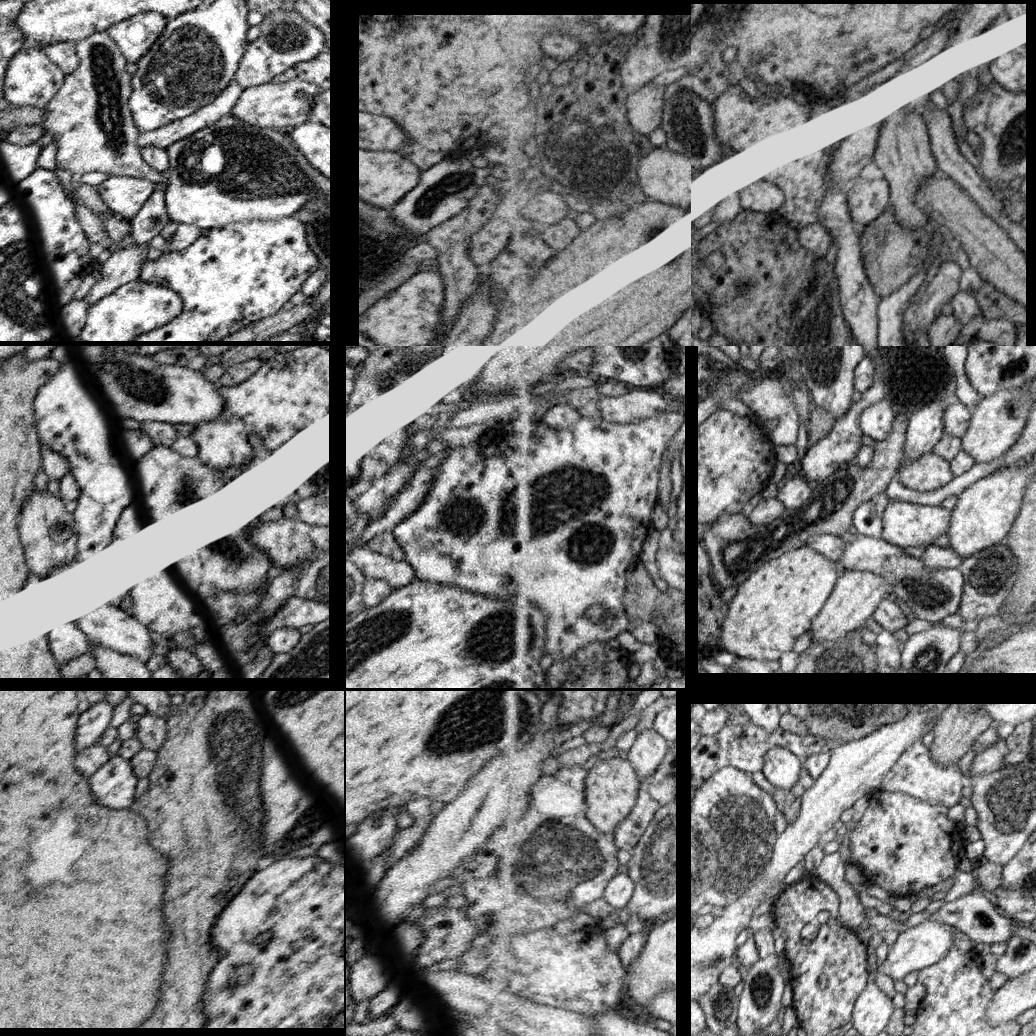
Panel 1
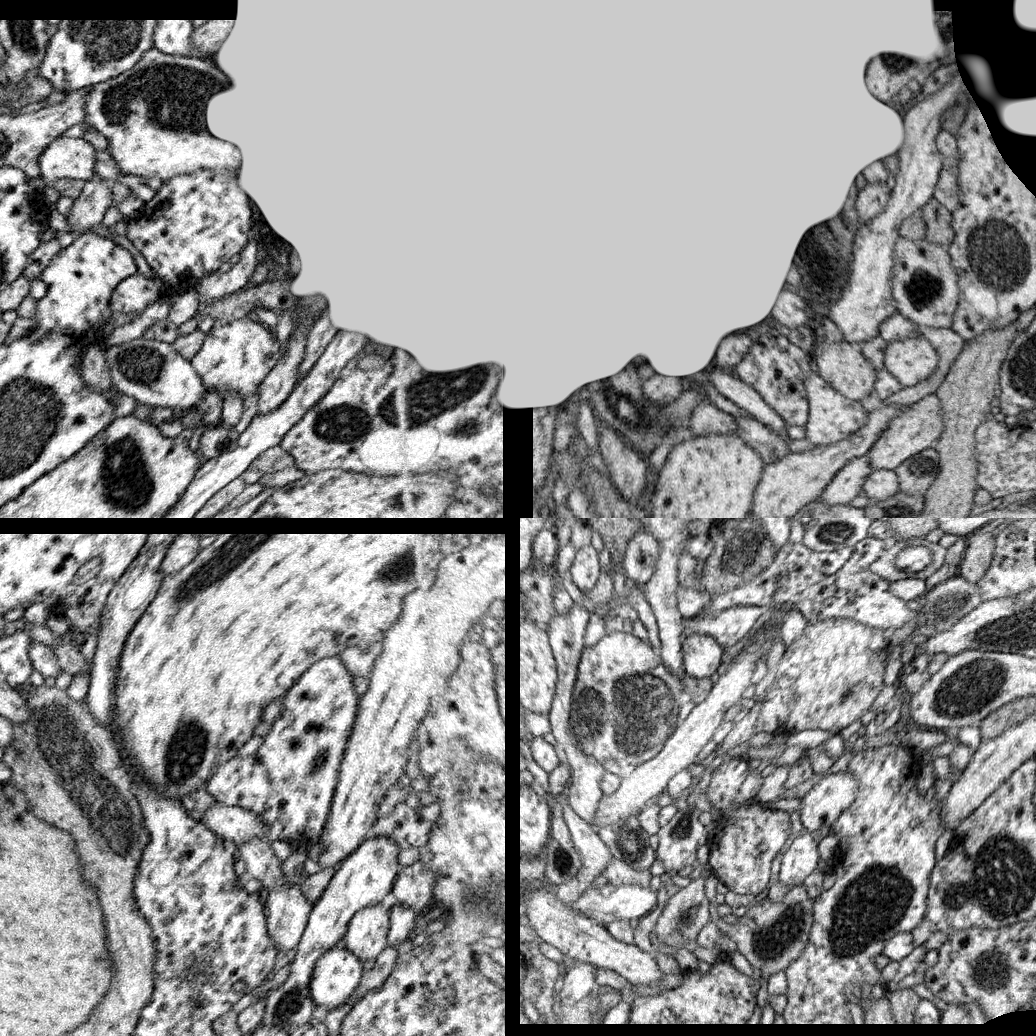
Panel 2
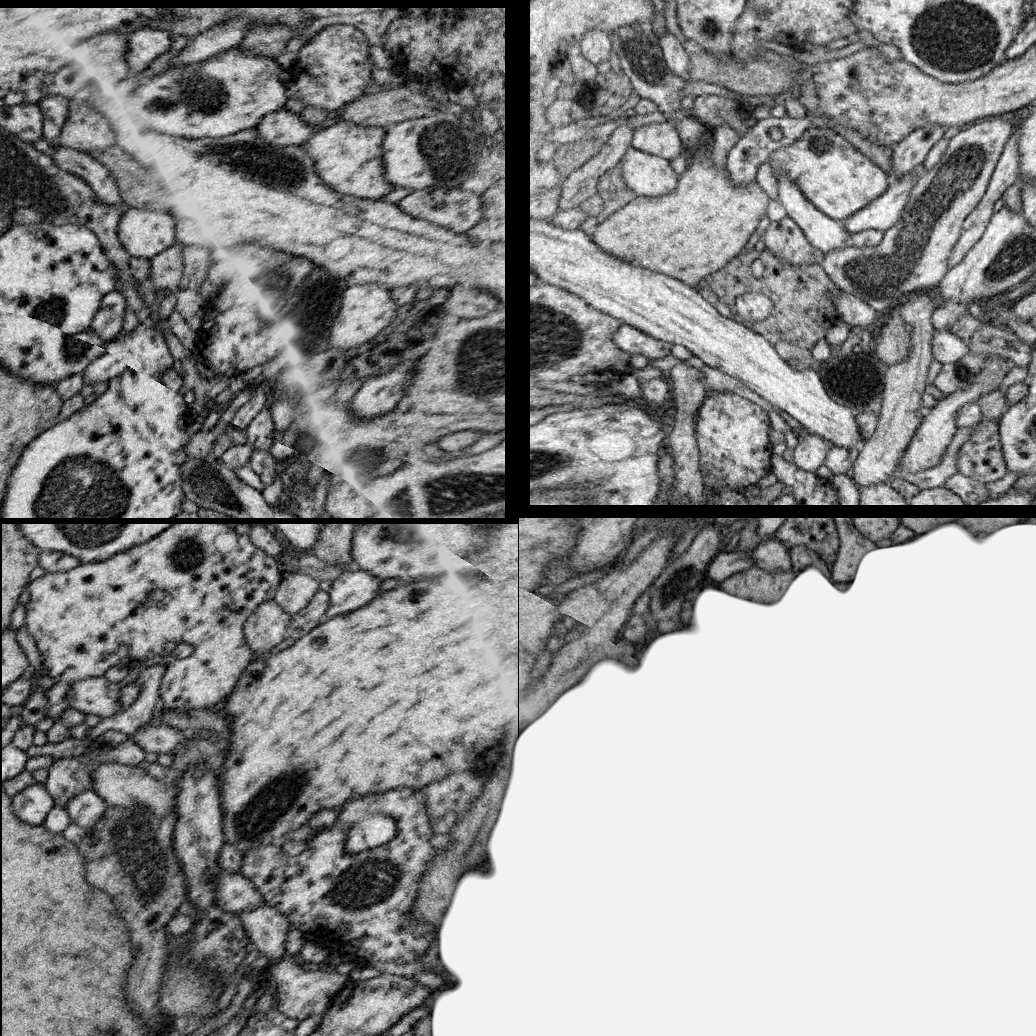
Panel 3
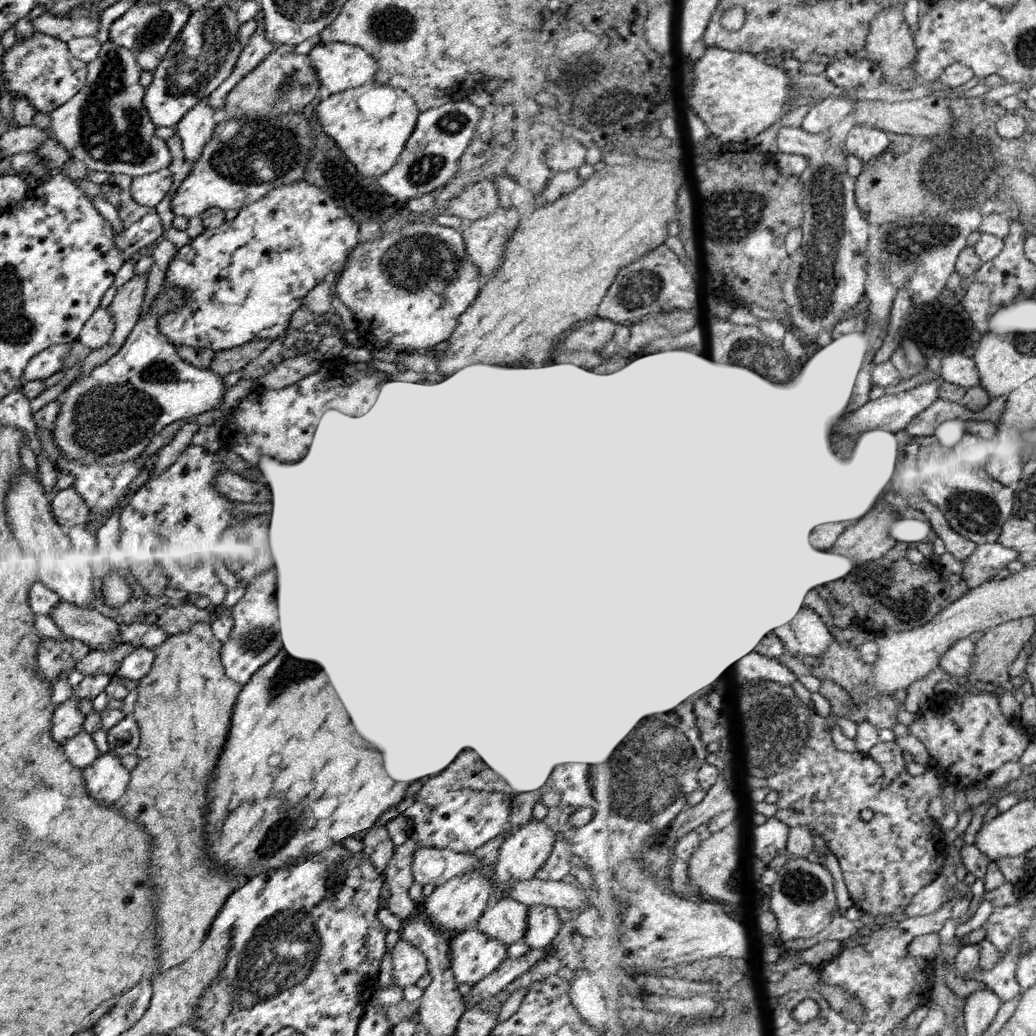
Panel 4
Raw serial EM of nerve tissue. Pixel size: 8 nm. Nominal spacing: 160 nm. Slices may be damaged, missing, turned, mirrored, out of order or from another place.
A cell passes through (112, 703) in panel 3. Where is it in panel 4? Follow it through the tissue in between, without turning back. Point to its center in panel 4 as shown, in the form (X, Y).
(70, 581)

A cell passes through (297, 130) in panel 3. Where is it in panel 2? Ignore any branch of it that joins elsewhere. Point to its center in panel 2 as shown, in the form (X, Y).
(172, 35)

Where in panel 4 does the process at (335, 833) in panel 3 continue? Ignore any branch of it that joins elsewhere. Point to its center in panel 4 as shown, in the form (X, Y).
(450, 820)

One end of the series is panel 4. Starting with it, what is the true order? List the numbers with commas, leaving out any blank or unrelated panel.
4, 1, 2, 3

